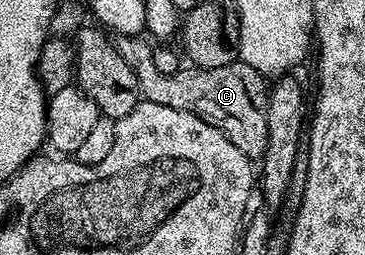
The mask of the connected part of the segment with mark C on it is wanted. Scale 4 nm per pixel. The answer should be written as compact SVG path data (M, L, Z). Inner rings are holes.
M121 35L115 40L115 44L122 61L126 61L130 69L134 69L134 77L138 77L140 94L147 102L194 113L199 119L206 120L226 137L230 137L230 141L234 141L234 146L242 149L242 153L246 153L248 159L263 160L268 144L268 126L266 125L268 113L262 106L261 100L260 103L256 100L260 95L260 90L262 90L261 95L265 90L265 80L259 71L237 61L230 65L222 65L218 69L201 69L188 65L167 75L158 73L158 69L154 69L147 38L140 35Z

